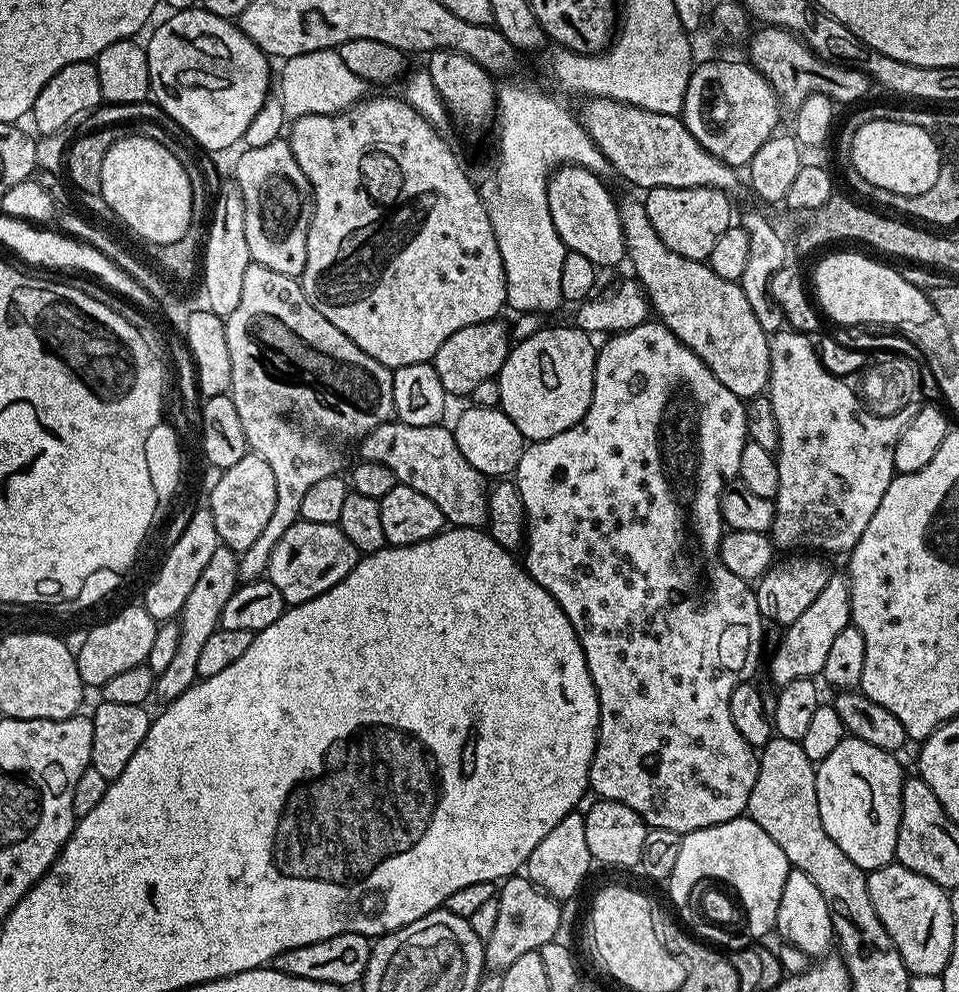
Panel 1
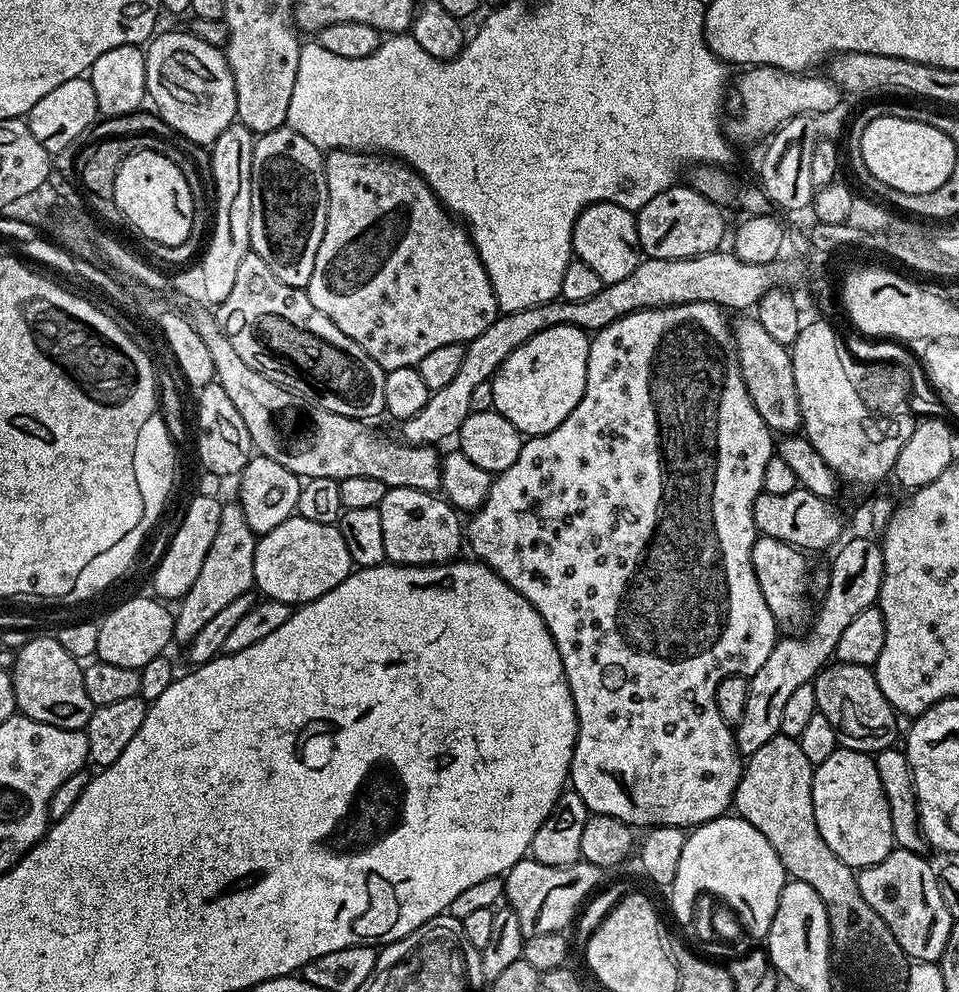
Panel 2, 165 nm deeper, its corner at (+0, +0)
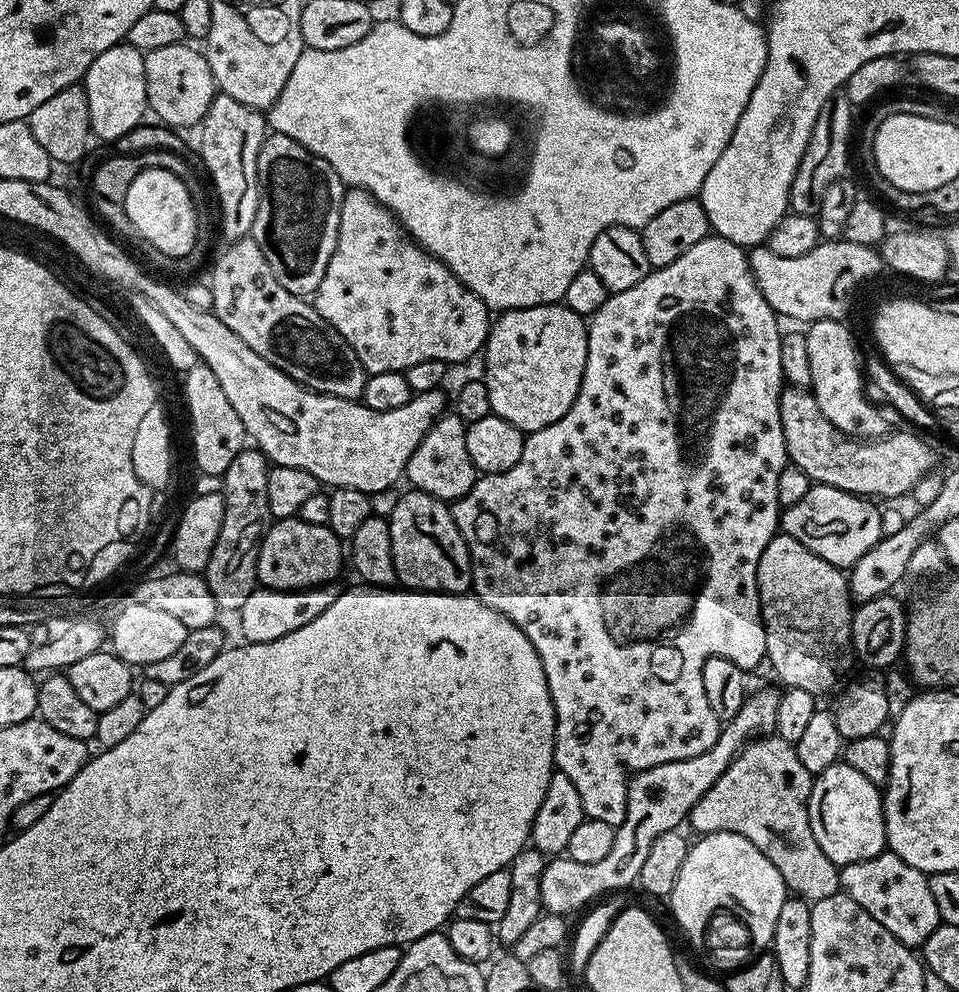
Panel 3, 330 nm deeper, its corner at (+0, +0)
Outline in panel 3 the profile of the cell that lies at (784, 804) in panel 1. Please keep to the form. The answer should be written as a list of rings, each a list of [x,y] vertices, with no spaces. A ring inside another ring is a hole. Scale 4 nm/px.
[[[773,734],[744,745],[743,750],[736,755],[736,761],[698,798],[692,807],[690,824],[697,828],[697,833],[733,832],[742,834],[742,838],[750,838],[774,866],[778,866],[778,874],[782,874],[784,885],[789,893],[795,894],[799,899],[821,900],[830,898],[840,888],[840,868],[826,854],[822,854],[822,846],[818,846],[818,838],[814,838],[814,830],[810,830],[810,814],[808,813],[808,799],[812,793],[813,773],[798,762],[795,747],[787,744],[779,736]]]

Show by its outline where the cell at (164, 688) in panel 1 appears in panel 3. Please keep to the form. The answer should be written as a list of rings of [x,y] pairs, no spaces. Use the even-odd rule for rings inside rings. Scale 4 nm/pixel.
[[[248,446],[236,455],[223,474],[226,514],[222,518],[222,530],[218,530],[218,542],[214,542],[214,554],[210,554],[208,567],[202,573],[221,613],[239,613],[242,602],[246,602],[246,598],[250,598],[252,591],[258,587],[258,550],[274,523],[270,501],[266,498],[269,467],[268,457],[259,448]]]

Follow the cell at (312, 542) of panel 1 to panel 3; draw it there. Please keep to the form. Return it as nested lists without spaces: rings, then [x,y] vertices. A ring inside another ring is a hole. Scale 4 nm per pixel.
[[[299,518],[277,520],[260,544],[256,578],[263,587],[276,588],[279,592],[293,592],[296,588],[319,588],[331,585],[343,564],[345,567],[345,545],[339,536],[330,531],[328,525]]]

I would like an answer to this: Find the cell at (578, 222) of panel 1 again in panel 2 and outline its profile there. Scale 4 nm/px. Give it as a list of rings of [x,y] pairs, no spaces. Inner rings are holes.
[[[614,202],[586,206],[582,214],[578,214],[571,234],[575,259],[586,262],[586,266],[594,269],[605,285],[622,282],[622,278],[627,278],[640,265],[642,253],[638,242],[638,226],[634,213],[628,208]]]

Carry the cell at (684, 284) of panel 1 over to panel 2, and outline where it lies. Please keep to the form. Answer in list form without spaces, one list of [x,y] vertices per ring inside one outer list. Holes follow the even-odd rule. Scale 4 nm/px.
[[[744,314],[740,321],[735,321],[734,335],[736,338],[736,353],[742,370],[742,378],[746,382],[746,390],[762,418],[776,434],[796,434],[801,431],[802,421],[800,407],[798,406],[798,390],[794,390],[794,366],[792,365],[792,353],[783,344],[764,329],[762,322],[756,320],[755,315]]]

